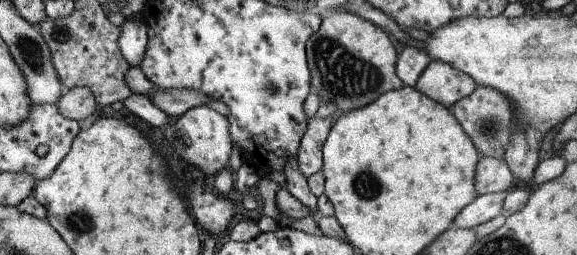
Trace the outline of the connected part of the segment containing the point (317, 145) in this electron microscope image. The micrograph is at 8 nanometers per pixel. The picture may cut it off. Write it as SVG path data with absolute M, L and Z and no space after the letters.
M314 113L307 121L306 131L296 152L298 169L305 178L320 172L322 167L321 147L332 127L334 118L335 116L320 118Z

